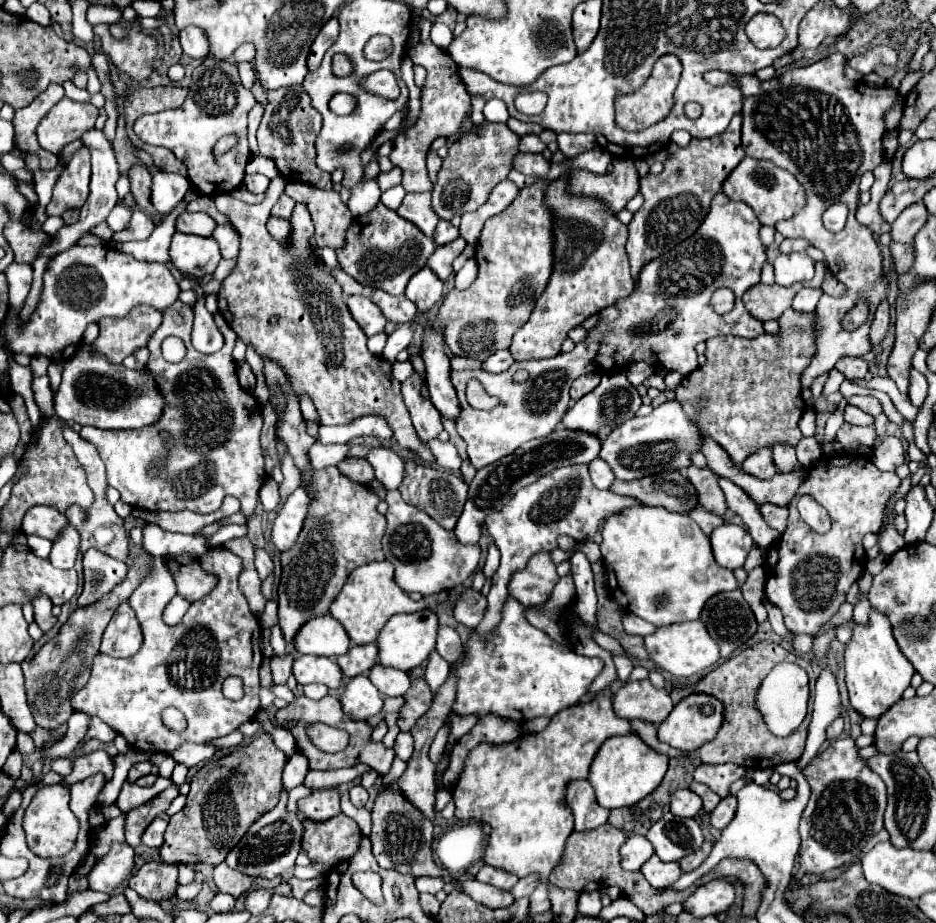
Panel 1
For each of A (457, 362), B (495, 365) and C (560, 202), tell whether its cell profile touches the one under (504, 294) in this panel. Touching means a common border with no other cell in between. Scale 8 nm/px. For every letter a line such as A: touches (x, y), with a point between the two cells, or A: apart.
A: touches (468, 357)
B: touches (494, 352)
C: touches (552, 264)

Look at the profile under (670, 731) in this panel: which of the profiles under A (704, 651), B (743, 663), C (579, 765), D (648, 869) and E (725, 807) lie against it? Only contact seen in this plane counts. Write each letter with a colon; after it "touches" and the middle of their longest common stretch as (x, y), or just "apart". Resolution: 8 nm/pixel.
A: apart
B: touches (722, 718)
C: apart
D: apart
E: apart

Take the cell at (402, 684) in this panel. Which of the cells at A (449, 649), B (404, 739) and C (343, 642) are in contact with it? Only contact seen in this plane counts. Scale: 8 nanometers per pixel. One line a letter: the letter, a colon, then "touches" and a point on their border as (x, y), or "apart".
A: apart
B: apart
C: apart

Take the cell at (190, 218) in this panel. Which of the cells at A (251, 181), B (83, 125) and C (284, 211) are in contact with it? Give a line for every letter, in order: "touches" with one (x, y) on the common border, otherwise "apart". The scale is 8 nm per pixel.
A: apart
B: apart
C: apart

